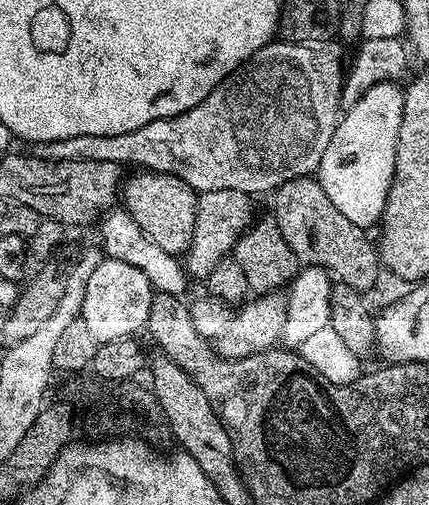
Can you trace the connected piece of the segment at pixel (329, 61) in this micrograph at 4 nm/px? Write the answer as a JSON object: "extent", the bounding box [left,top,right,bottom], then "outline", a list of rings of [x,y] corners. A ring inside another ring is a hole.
{"extent":[33,40,345,196],"outline":[[[272,40],[267,46],[262,46],[252,58],[247,59],[246,62],[242,62],[221,85],[213,88],[213,92],[209,92],[209,96],[205,96],[205,100],[201,100],[201,104],[189,108],[189,112],[181,112],[175,118],[153,120],[149,124],[145,124],[145,128],[133,128],[133,132],[121,132],[121,136],[69,136],[69,140],[40,142],[34,147],[33,153],[37,157],[49,161],[93,160],[117,164],[122,168],[128,168],[128,166],[135,166],[131,168],[146,167],[148,171],[157,174],[172,174],[181,180],[185,180],[185,184],[189,184],[189,188],[193,188],[199,194],[232,190],[233,192],[258,196],[258,194],[265,193],[266,190],[274,192],[278,190],[281,184],[285,184],[294,178],[305,178],[314,175],[321,164],[321,156],[325,156],[325,148],[329,148],[329,140],[333,140],[335,126],[341,117],[345,58],[343,62],[342,56],[334,50],[334,45],[331,44],[308,44],[306,42],[292,42],[290,40],[279,41]]]}

